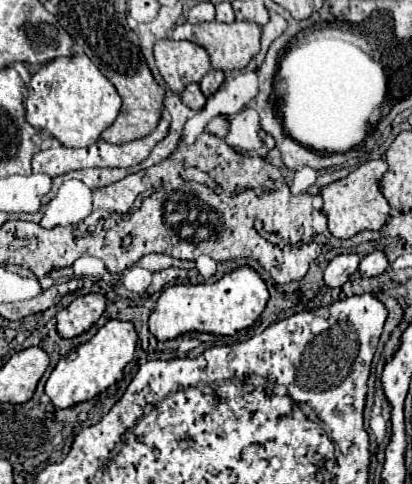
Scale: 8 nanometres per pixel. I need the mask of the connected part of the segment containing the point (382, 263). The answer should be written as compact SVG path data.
M373 251L373 253L369 253L367 257L361 259L361 263L359 263L359 273L361 273L363 277L377 277L377 275L381 275L387 267L389 267L389 261L387 261L385 253L383 253L383 251Z

